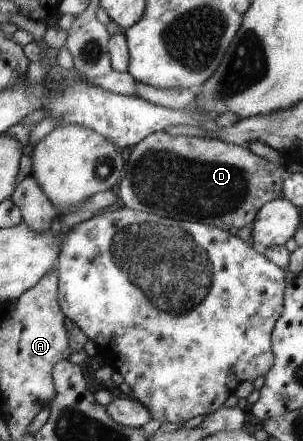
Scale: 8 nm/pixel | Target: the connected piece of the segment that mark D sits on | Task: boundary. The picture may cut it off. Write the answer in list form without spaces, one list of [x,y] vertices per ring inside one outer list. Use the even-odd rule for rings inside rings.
[[[156,131],[133,146],[128,156],[127,176],[116,192],[124,206],[135,211],[154,213],[177,221],[192,221],[230,230],[250,227],[268,201],[283,198],[286,167],[271,163],[251,151],[247,146],[222,142],[210,137],[172,136]]]

